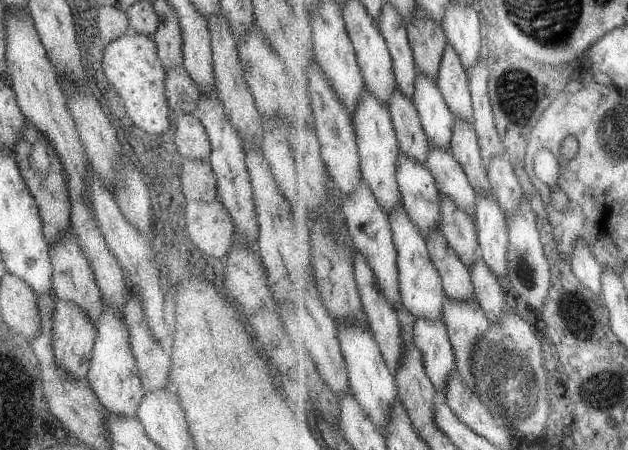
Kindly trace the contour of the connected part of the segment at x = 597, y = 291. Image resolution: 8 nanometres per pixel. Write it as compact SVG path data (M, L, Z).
M580 241L573 252L571 264L574 274L581 283L595 295L602 296L602 274L604 267L599 264L586 241Z

